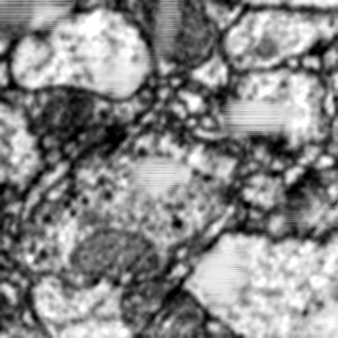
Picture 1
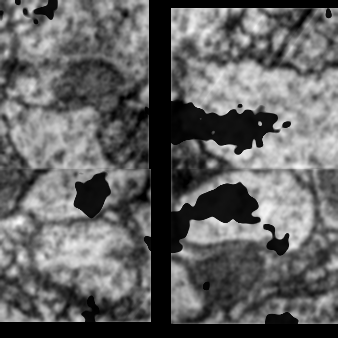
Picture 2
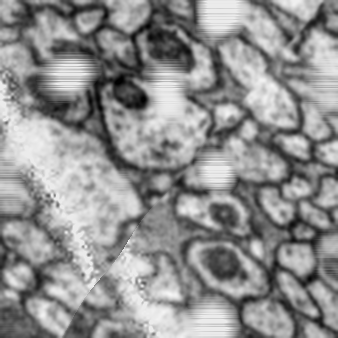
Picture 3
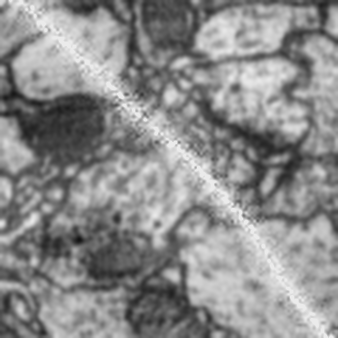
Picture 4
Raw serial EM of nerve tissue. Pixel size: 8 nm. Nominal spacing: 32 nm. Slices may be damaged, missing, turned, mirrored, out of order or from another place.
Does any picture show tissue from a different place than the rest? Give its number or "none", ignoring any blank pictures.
3

